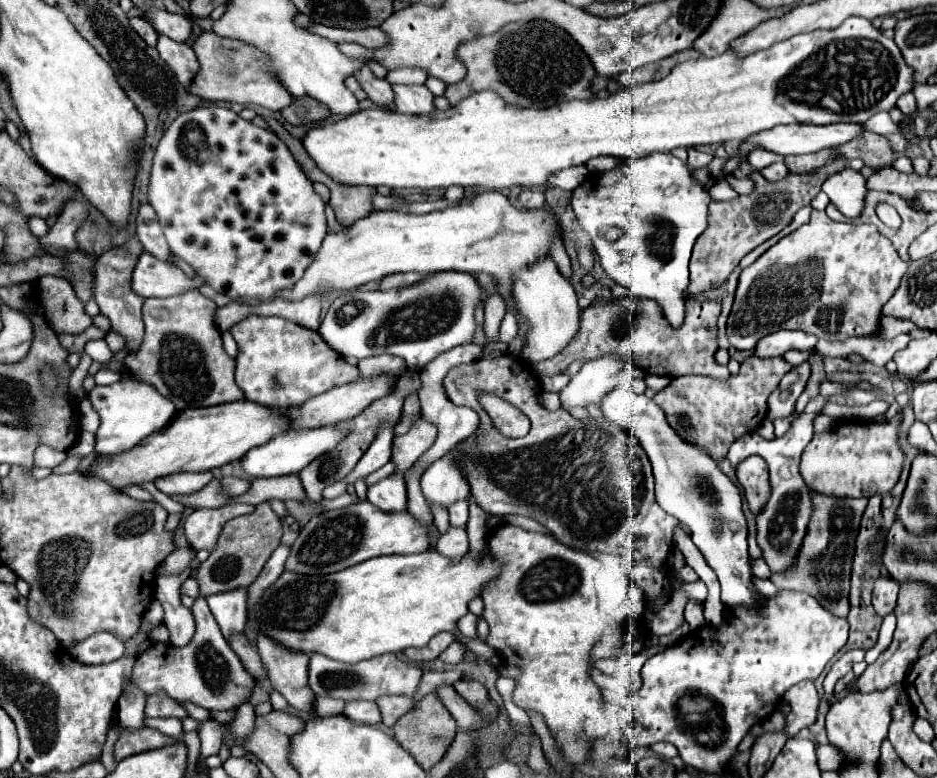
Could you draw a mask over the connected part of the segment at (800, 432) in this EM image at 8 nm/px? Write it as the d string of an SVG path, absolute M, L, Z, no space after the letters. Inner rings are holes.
M827 397L813 399L783 437L775 437L775 439L767 441L767 439L759 437L757 433L747 433L745 437L739 437L737 441L733 441L727 453L727 459L733 469L750 455L761 455L769 465L771 495L769 495L765 507L757 515L757 545L759 545L761 555L763 555L765 563L769 565L771 573L785 573L797 565L803 539L809 531L809 519L813 515L813 505L811 505L809 485L803 481L803 477L799 473L799 459L801 459L805 445L813 437L813 419L817 417L819 409L825 403L827 403Z

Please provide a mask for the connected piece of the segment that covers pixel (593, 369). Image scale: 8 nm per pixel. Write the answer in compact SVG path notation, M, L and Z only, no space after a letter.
M601 357L597 361L589 361L581 367L581 371L571 377L567 387L559 393L561 409L571 407L589 407L599 405L601 399L615 389L617 375L625 369L625 361L617 361L617 357Z

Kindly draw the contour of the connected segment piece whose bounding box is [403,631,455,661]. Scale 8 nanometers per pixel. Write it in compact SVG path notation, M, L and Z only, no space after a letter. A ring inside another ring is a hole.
M437 633L435 637L431 637L431 641L421 647L421 649L405 649L405 657L411 659L411 661L433 661L437 659L451 643L455 641L455 635L453 633Z

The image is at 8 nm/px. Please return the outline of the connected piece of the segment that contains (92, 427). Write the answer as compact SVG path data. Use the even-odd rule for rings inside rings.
M83 397L79 403L79 425L83 431L91 431L94 434L99 429L99 415L87 397Z

